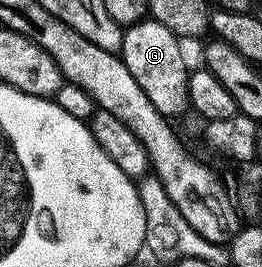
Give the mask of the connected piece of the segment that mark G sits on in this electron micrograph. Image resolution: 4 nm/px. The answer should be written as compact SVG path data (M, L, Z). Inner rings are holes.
M151 19L138 22L137 25L129 25L124 29L124 48L122 59L134 75L138 87L146 91L146 99L158 107L158 111L166 118L176 119L179 113L188 113L188 74L190 65L184 62L184 53L180 50L181 38L175 37L162 23Z

